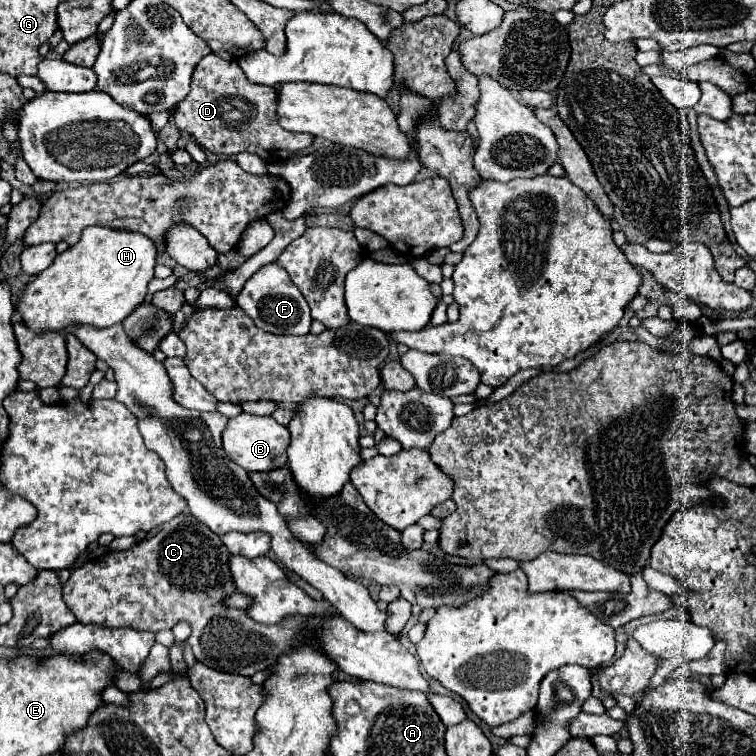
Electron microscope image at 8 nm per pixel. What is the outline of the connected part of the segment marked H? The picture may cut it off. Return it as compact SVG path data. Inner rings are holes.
M105 226L85 228L81 240L57 254L53 264L29 282L17 306L21 320L35 332L89 324L107 328L123 322L147 296L147 284L157 266L157 246L141 232Z

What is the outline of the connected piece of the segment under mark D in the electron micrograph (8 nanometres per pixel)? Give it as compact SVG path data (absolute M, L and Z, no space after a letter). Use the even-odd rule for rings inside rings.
M209 54L201 58L197 68L193 70L191 92L181 104L175 106L173 122L179 130L191 134L201 148L213 154L235 156L241 152L251 152L267 162L279 162L311 146L313 136L281 128L275 112L275 106L279 102L277 96L279 94L273 86L249 82L237 62ZM263 136L267 136L267 142L263 140Z

